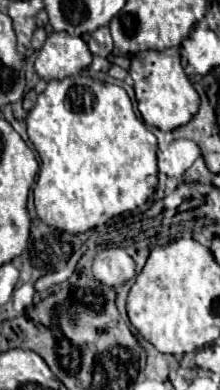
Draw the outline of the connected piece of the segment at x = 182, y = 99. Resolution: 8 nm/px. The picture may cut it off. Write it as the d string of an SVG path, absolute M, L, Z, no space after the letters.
M141 51L133 57L129 75L133 77L137 107L143 121L161 131L173 131L187 125L199 111L199 95L181 67L179 55L167 55L161 51Z

